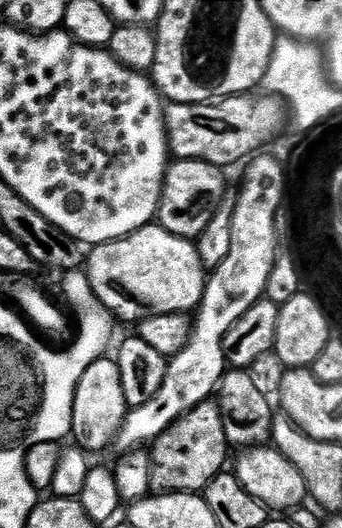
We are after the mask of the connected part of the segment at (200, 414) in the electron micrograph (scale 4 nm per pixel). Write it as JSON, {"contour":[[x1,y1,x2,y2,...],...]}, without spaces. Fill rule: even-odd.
{"contour":[[207,400,186,411,151,443,152,479,161,491,195,494,225,469,230,443,222,424,219,401]]}

